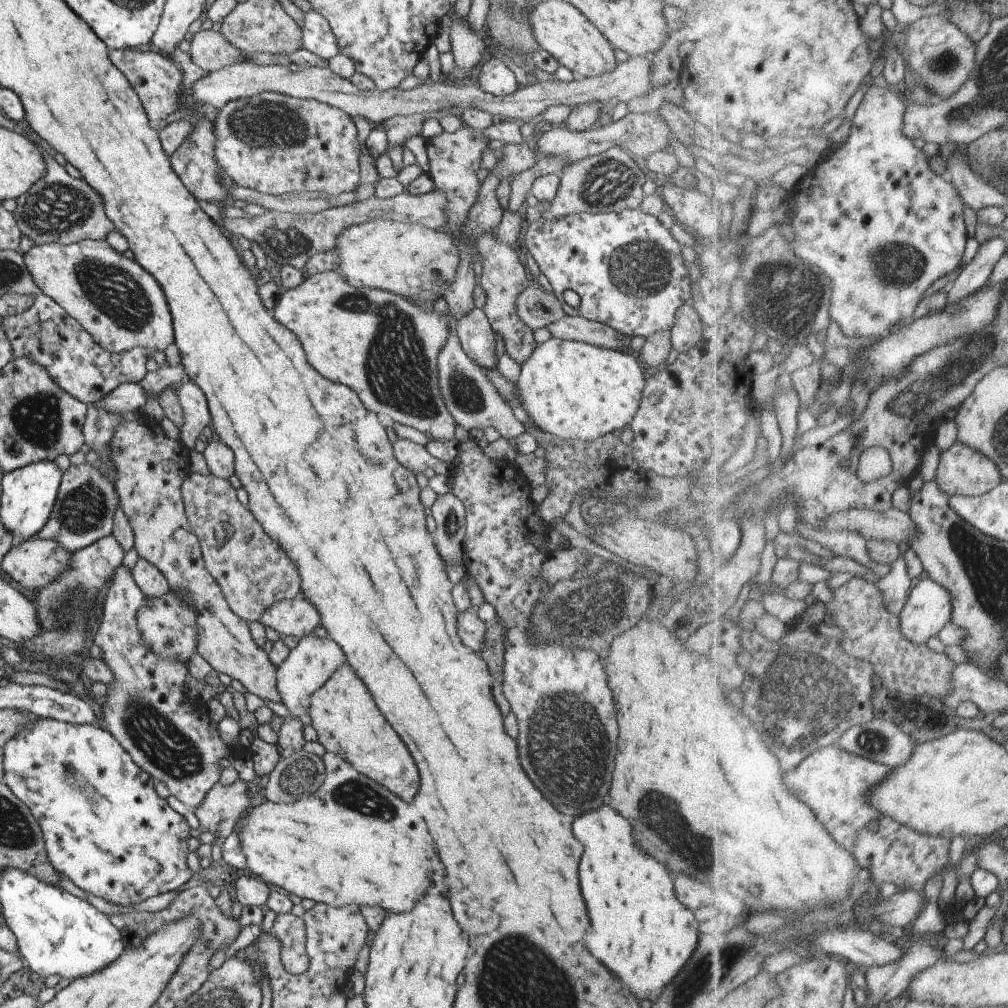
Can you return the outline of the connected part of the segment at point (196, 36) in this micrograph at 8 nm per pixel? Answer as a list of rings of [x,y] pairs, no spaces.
[[[211,29],[192,34],[188,53],[190,59],[207,72],[245,62],[243,52],[232,47],[220,32]]]

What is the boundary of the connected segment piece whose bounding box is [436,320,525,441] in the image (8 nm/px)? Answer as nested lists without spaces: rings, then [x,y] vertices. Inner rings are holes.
[[[451,320],[450,334],[436,358],[438,387],[446,409],[454,418],[455,424],[463,426],[467,431],[491,426],[507,441],[515,439],[525,431],[525,422],[501,400],[493,385],[487,380],[483,368],[475,365],[462,351],[453,328],[455,328],[455,321]]]

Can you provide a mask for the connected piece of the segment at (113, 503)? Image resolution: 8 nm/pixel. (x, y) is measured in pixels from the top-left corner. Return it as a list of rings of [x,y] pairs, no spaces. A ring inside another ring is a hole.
[[[89,463],[69,465],[60,475],[50,517],[35,536],[55,541],[70,553],[74,553],[112,532],[112,516],[117,505],[119,505],[118,496],[109,478],[103,476]]]

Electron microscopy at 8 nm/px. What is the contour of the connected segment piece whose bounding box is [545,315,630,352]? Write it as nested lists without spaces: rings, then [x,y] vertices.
[[[565,315],[559,321],[545,326],[545,328],[556,339],[571,339],[604,349],[630,351],[629,346],[624,347],[621,342],[623,334],[606,324],[590,321],[582,316]]]

